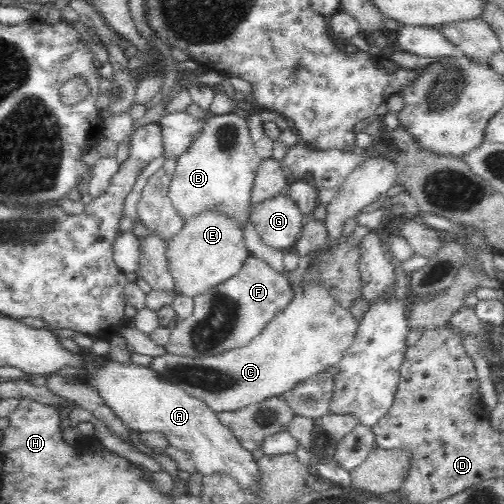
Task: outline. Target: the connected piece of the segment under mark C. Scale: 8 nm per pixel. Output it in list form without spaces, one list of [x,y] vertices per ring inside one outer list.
[[[303,285],[288,308],[247,346],[202,358],[165,353],[152,357],[148,368],[161,380],[206,403],[218,415],[281,396],[300,382],[337,366],[352,345],[358,326],[351,312],[341,308],[328,291],[318,285]]]

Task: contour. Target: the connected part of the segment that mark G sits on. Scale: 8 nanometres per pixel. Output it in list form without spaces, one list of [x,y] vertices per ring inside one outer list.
[[[282,194],[252,205],[250,220],[260,242],[282,252],[293,248],[306,223],[296,203]]]

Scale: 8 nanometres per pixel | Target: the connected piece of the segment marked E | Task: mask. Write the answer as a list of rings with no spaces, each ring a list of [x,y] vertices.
[[[206,211],[187,220],[180,232],[167,242],[168,266],[175,282],[175,290],[178,294],[193,299],[236,276],[249,255],[242,231],[238,229],[238,223],[216,211]]]

